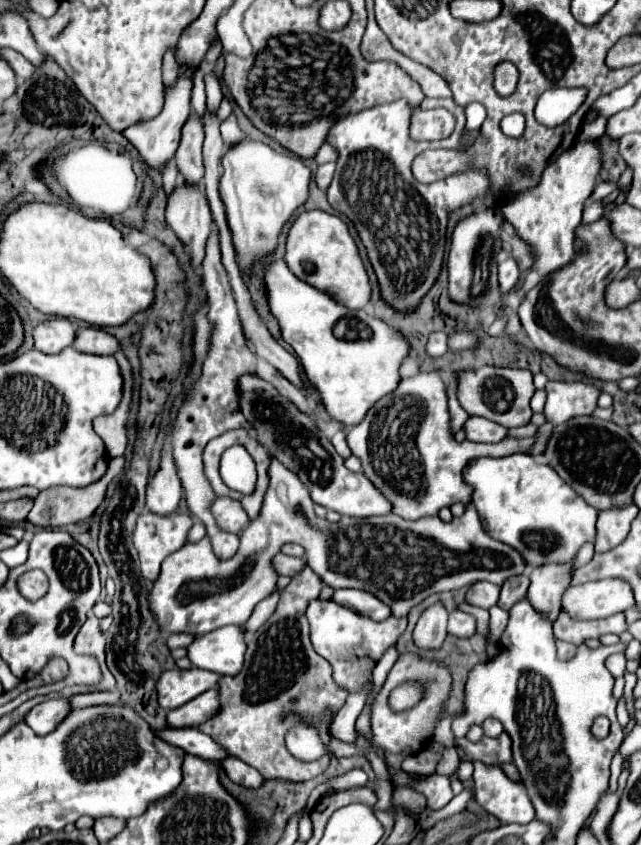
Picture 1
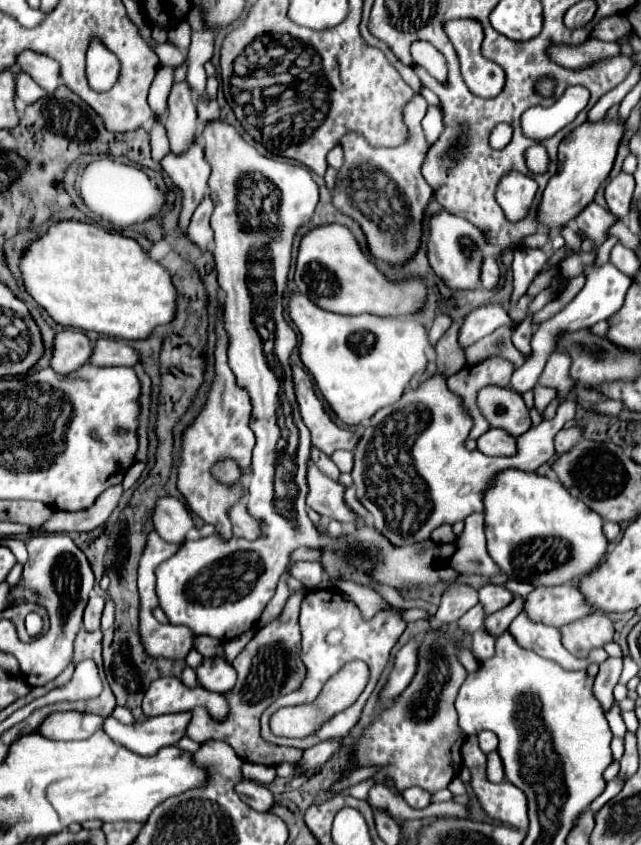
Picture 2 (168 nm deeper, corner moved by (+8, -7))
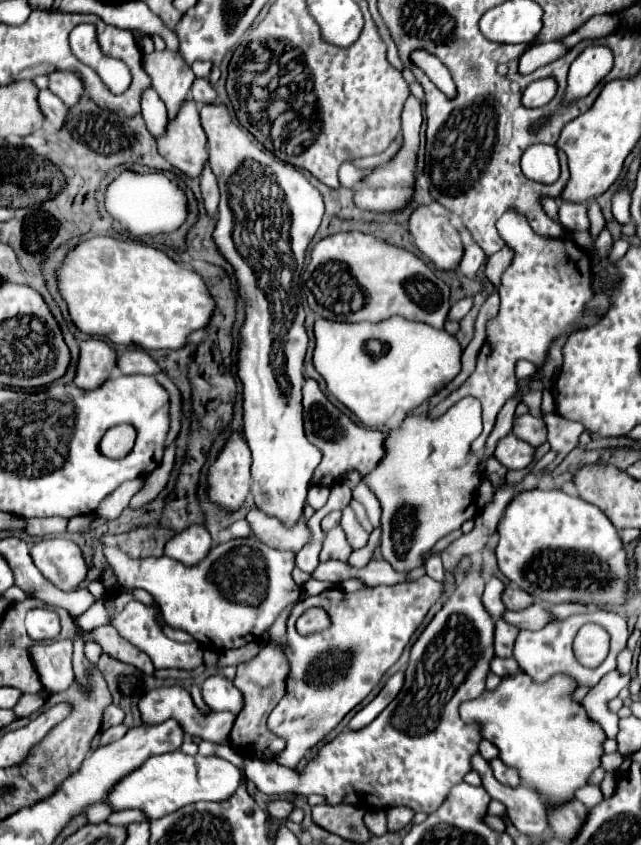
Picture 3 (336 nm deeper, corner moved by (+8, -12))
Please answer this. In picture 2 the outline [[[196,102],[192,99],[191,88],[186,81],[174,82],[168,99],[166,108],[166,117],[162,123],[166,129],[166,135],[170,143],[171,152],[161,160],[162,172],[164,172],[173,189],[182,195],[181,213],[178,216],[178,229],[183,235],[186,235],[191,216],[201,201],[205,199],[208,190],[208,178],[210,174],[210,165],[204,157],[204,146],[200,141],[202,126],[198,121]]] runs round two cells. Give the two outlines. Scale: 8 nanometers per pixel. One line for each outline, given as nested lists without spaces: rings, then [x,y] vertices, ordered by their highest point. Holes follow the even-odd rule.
[[[186,81],[174,82],[168,99],[166,117],[162,123],[170,143],[171,152],[179,156],[193,143],[200,141],[202,126],[198,121],[196,102]]]
[[[202,141],[193,143],[187,152],[179,156],[169,152],[160,165],[173,189],[182,195],[177,223],[181,233],[186,235],[193,212],[209,193],[208,178],[211,169],[204,157]]]

